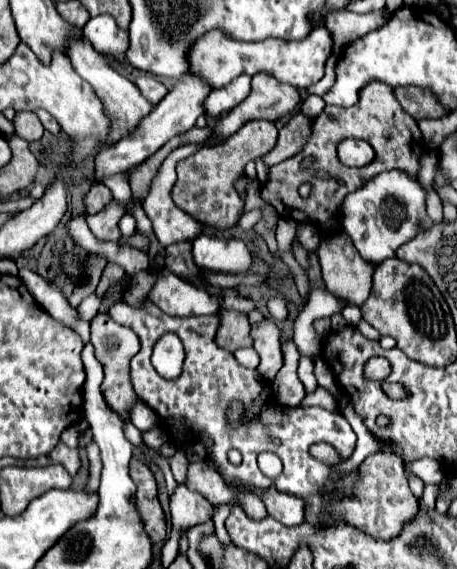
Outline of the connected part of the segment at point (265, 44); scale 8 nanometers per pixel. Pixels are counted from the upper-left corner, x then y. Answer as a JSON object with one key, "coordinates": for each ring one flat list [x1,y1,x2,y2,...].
{"coordinates":[[323,26,313,28,313,32,299,42,287,42,281,38,265,38,257,42,231,40,221,30,209,30,199,36,187,50,187,74,201,76,207,84,221,88,229,84,239,74,255,76,257,72,265,72,279,82,287,82,295,88,307,88,323,78,323,68,333,50,333,36]]}

